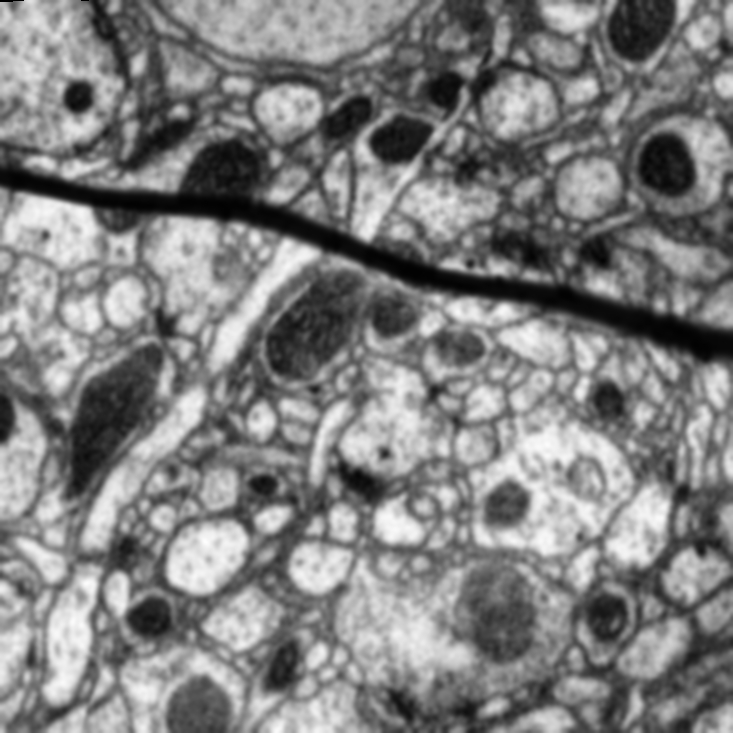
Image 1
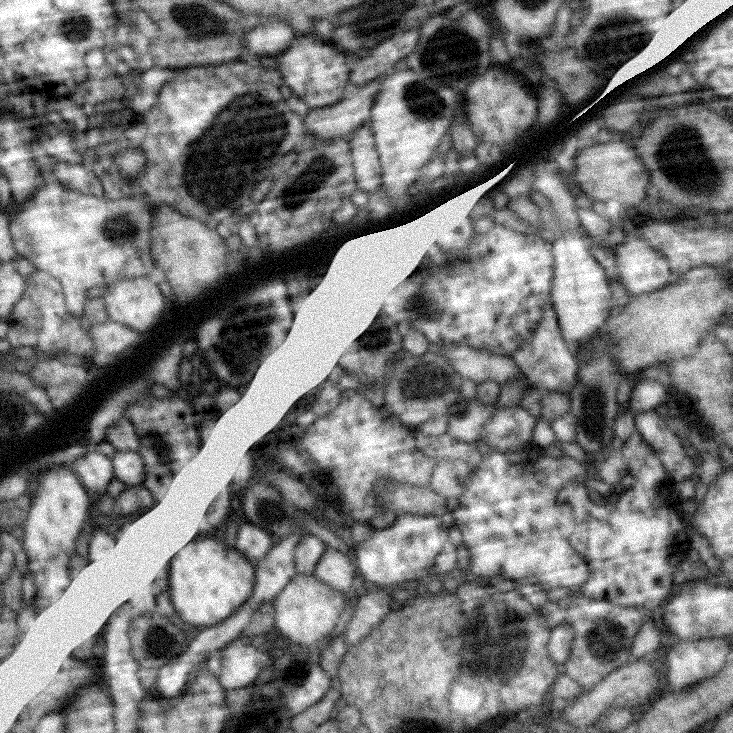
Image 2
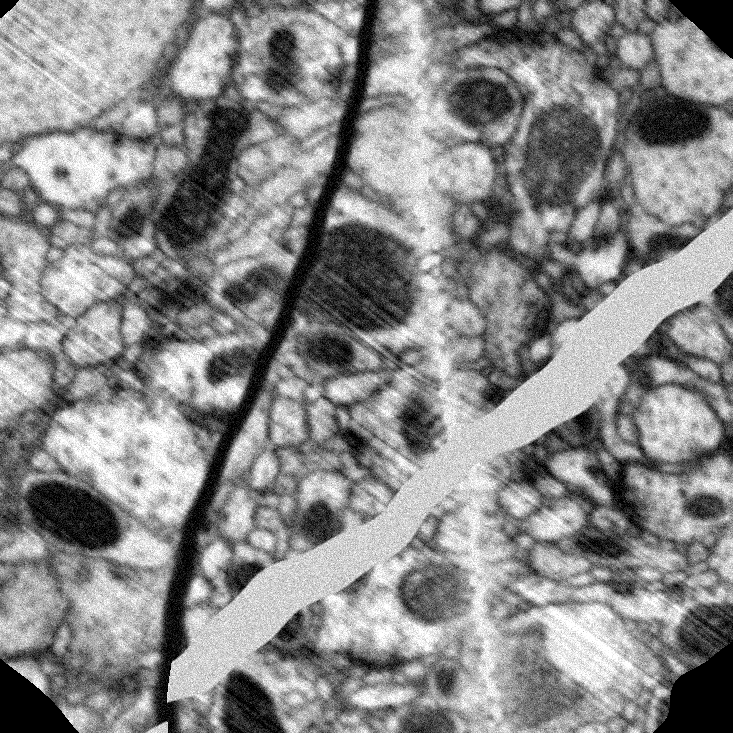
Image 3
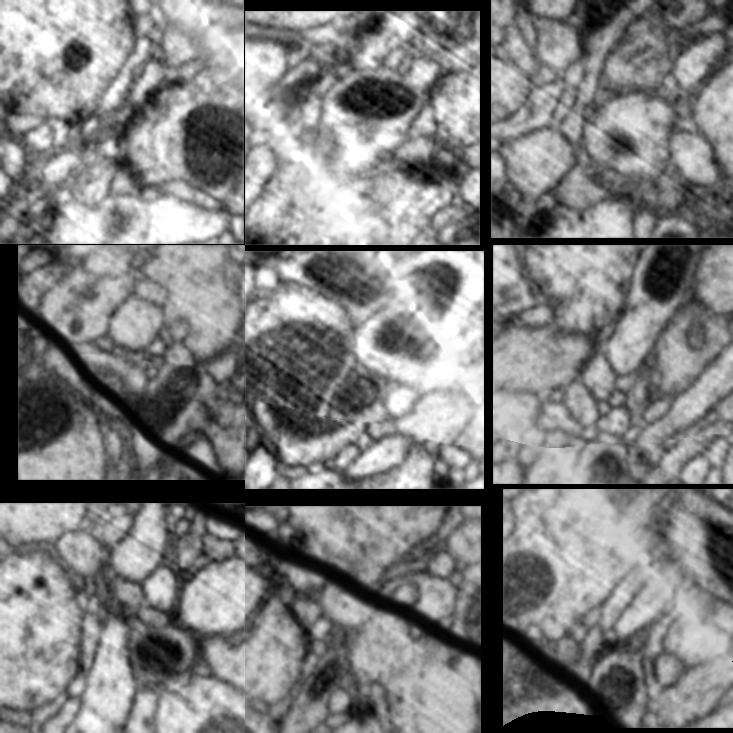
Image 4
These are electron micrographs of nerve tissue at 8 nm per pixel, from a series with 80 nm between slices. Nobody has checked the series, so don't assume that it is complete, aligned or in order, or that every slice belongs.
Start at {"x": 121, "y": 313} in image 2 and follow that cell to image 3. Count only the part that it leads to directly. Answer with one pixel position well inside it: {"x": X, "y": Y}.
{"x": 467, "y": 173}

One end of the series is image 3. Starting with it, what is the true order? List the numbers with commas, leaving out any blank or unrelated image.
3, 4, 1, 2

